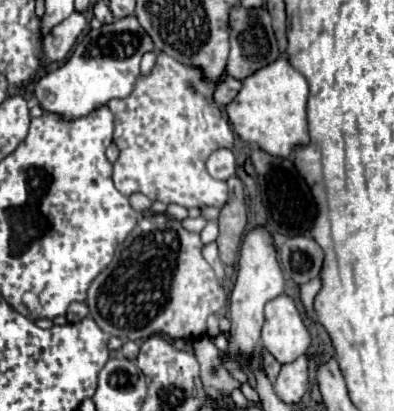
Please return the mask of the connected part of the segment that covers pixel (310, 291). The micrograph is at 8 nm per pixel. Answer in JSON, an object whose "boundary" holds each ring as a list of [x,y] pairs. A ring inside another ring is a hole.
{"boundary":[[[313,278],[311,282],[301,286],[301,300],[307,308],[307,314],[313,314],[313,298],[321,290],[321,278]]]}

